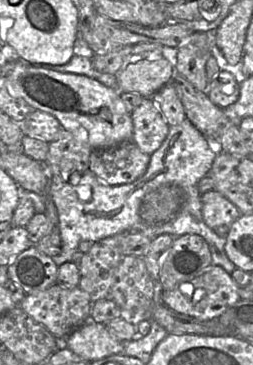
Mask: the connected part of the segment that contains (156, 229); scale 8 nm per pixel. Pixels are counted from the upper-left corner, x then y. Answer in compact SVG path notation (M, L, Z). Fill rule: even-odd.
M186 118L182 123L170 126L168 135L161 146L151 154L145 174L131 183L109 185L100 180L89 169L80 173L73 173L68 180L63 180L57 174L52 174L49 181L49 194L58 210L62 241L60 254L55 255L52 259L57 266L73 261L73 256L79 251L79 244L82 241L97 242L122 232L138 231L151 239L161 234L169 234L174 237L196 234L207 242L212 256L212 265L222 267L231 274L237 268L225 253L225 237L216 234L204 222L201 193L198 190L198 182L208 174L217 154L216 146L208 141Z

